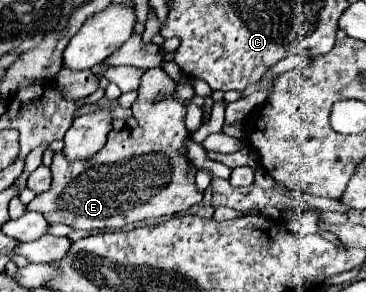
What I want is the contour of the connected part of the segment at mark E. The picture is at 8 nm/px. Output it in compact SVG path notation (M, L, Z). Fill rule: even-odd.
M163 68L145 70L137 90L139 100L131 108L137 126L111 130L107 144L89 160L69 162L61 152L55 154L51 188L37 194L27 210L45 214L49 224L61 222L77 230L103 230L173 216L201 202L203 192L197 190L189 174L185 104L175 98L175 88L177 82ZM155 96L161 96L161 102L153 104Z

